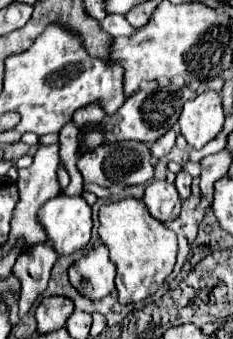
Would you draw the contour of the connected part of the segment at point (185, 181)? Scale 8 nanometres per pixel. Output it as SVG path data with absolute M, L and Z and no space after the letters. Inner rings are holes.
M186 170L178 172L176 174L176 190L182 200L186 200L190 196L190 186L192 186L192 176Z

